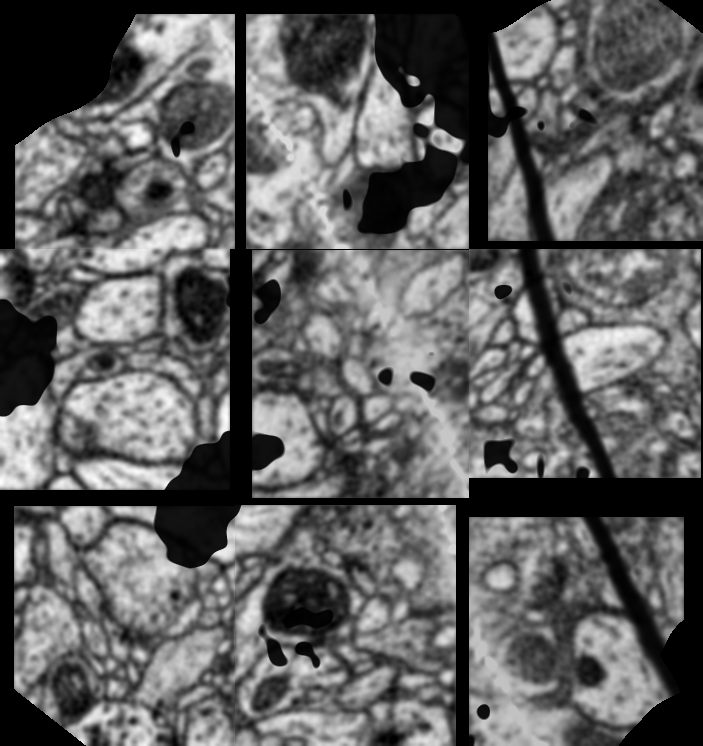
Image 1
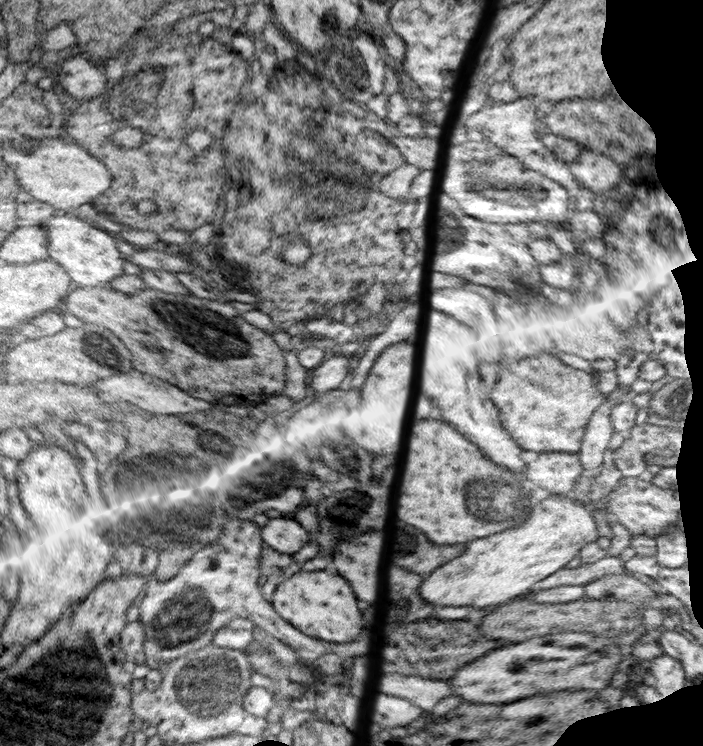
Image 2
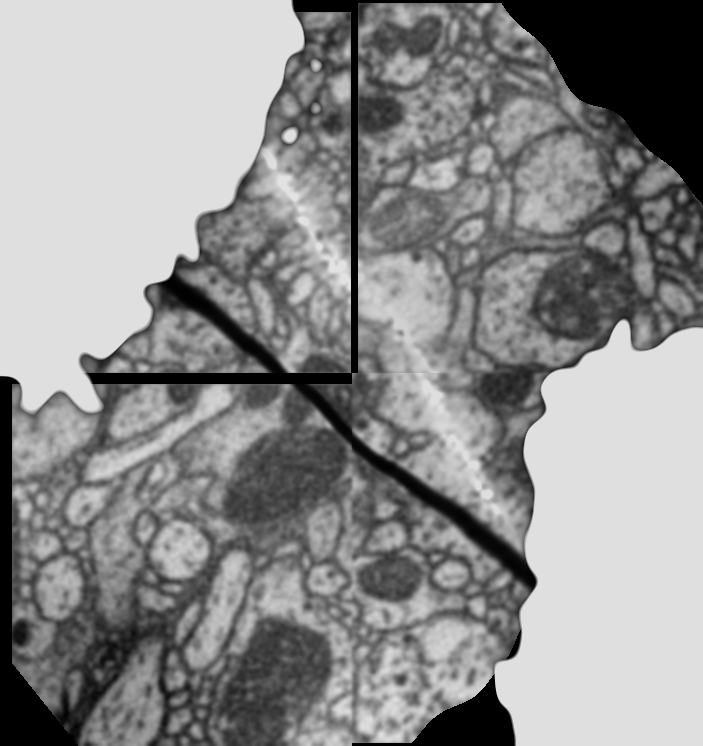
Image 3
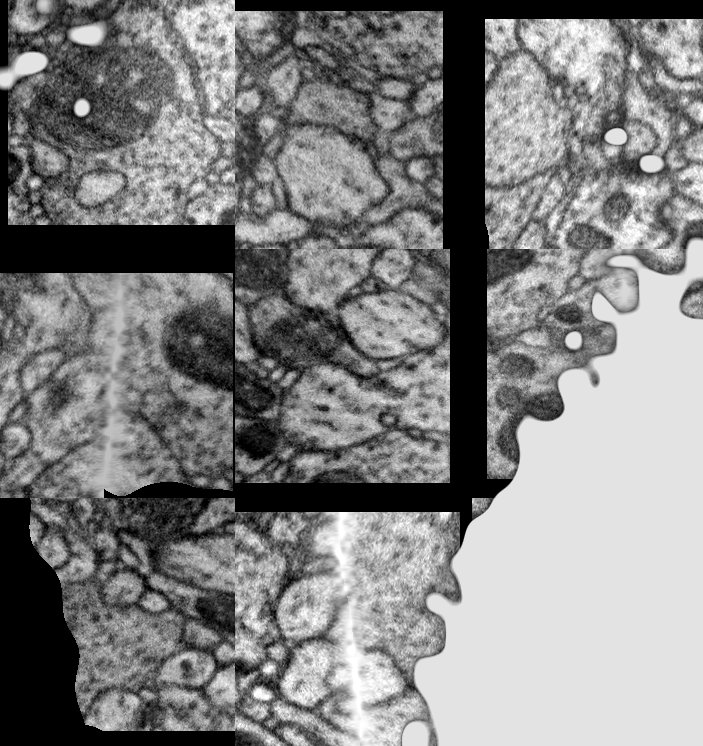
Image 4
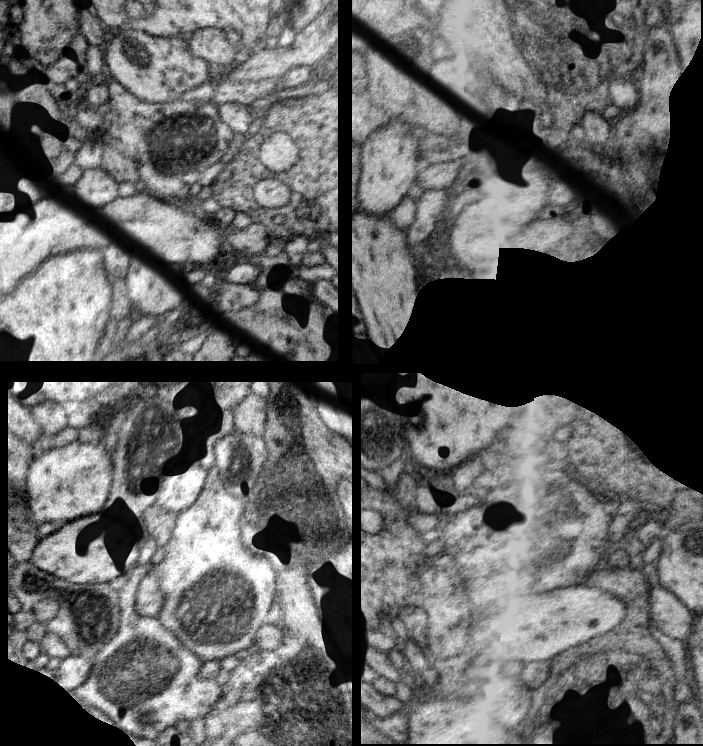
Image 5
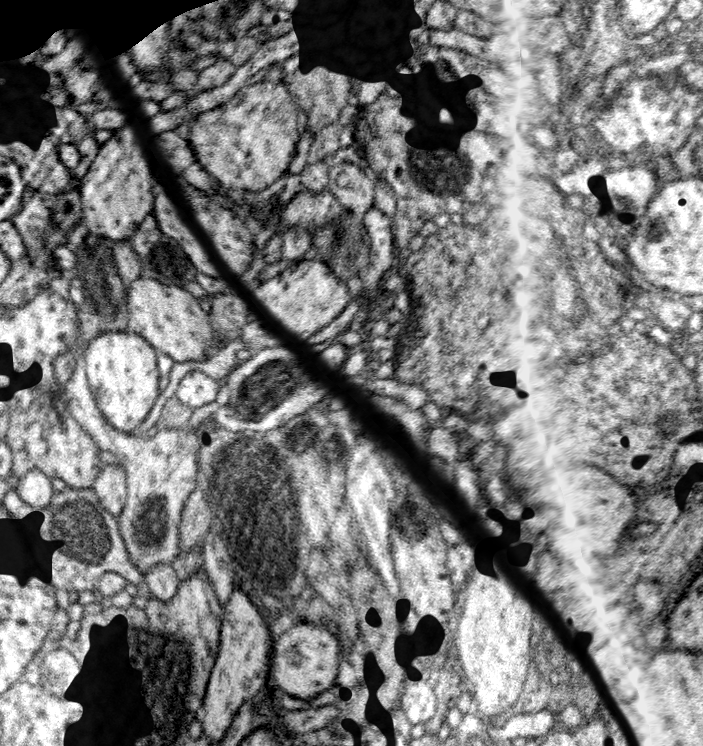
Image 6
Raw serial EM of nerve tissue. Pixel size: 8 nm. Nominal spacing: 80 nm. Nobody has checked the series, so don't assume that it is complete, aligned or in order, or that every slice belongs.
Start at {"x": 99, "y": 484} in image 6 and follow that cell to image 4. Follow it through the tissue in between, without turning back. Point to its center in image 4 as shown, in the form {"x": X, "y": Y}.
{"x": 40, "y": 367}

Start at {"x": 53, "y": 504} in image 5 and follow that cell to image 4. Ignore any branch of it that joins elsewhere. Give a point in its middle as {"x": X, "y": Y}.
{"x": 320, "y": 269}

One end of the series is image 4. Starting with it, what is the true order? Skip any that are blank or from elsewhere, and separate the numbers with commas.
4, 3, 6, 2, 1, 5

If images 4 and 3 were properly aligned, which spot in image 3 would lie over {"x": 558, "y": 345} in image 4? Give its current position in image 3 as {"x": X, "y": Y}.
{"x": 210, "y": 410}

